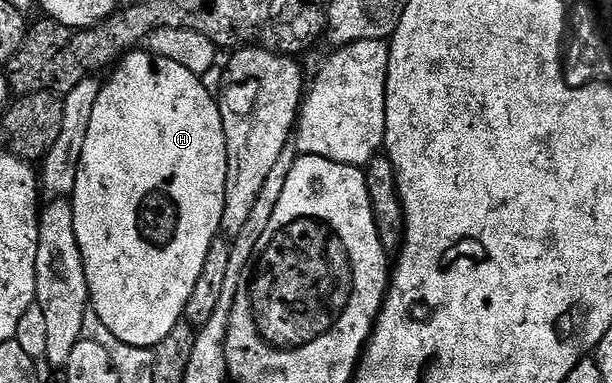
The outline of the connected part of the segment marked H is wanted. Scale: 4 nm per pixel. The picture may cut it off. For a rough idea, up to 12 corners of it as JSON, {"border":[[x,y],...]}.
{"border":[[147,51],[70,195],[90,307],[152,350],[221,232],[220,102]]}

